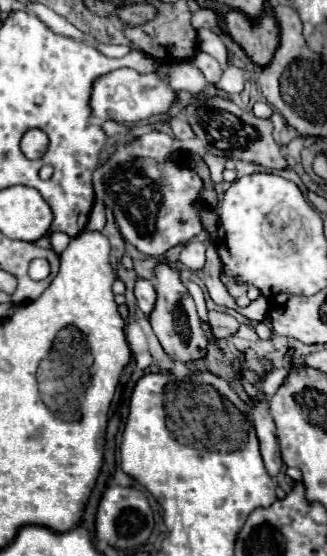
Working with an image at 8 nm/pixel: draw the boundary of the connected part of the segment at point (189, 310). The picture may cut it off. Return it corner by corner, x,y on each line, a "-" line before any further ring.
161,263
155,271
155,291
157,291
157,303
155,303
153,313
149,315
149,321
151,321
151,327
153,327
161,347
165,349
165,353
183,363
203,359
209,341
201,327
199,315
195,313
195,303
191,301
191,295
187,293
185,283
181,281
179,273
175,269
171,269
169,265

